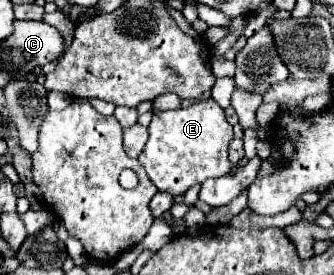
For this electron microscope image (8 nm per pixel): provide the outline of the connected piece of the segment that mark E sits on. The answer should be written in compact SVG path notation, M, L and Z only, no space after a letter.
M197 101L185 109L155 113L149 125L149 141L139 155L149 179L159 191L175 197L183 195L189 187L203 183L209 177L221 177L231 171L227 147L233 139L233 127L225 121L223 109L213 101Z

